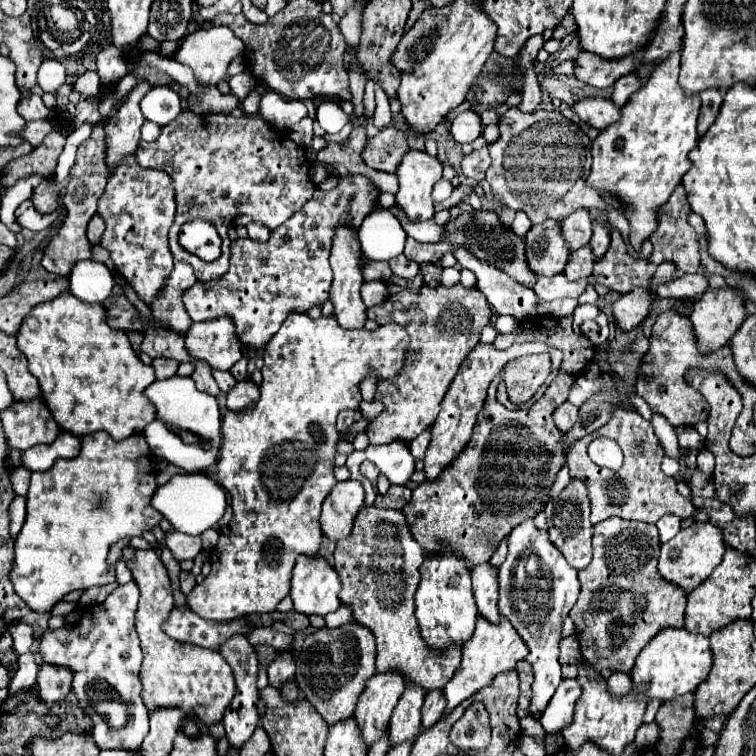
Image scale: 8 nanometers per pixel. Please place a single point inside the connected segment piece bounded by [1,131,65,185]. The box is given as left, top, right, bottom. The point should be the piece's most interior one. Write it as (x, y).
(42, 161)

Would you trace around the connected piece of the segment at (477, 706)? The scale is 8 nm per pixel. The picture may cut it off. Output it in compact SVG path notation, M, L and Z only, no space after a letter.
M473 703L451 729L451 743L461 749L485 749L491 741L489 713L481 703Z

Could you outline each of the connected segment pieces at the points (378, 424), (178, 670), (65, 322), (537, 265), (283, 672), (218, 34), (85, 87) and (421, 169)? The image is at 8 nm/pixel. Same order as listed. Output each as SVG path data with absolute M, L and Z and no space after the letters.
M421 287L419 291L399 291L389 295L383 305L371 307L367 317L377 325L399 323L409 333L407 363L393 377L383 379L377 385L375 401L385 405L385 411L367 425L367 437L371 445L385 445L387 441L411 443L419 433L429 429L439 413L439 405L455 379L467 353L479 343L479 335L489 325L493 309L477 287Z
M115 543L111 547L109 561L111 563L123 561L131 569L131 575L139 585L139 607L135 613L135 629L143 649L143 665L139 671L139 681L143 687L141 697L143 703L147 705L147 711L151 713L155 709L179 707L187 715L195 713L207 727L221 723L223 713L235 695L235 677L227 661L223 661L223 657L217 651L195 645L183 645L163 633L161 625L171 613L173 595L159 553L155 549L137 549L135 557L127 559L123 557L119 543Z
M63 293L55 301L41 303L23 320L17 333L17 345L27 357L31 375L39 381L41 397L63 431L77 437L107 431L115 441L123 441L135 433L141 433L155 419L155 405L151 405L151 401L143 395L145 387L155 381L155 371L153 367L141 363L123 331L113 331L105 323L103 305L79 301L71 293Z
M545 221L533 225L525 237L525 257L527 265L535 275L553 277L563 273L563 267L569 257L569 247L561 237L557 221Z
M289 651L289 653L281 653L281 655L269 665L269 671L267 671L269 685L275 687L275 689L281 689L281 687L285 685L285 681L293 679L293 673L295 673L293 651Z
M211 27L209 31L199 29L187 35L175 59L193 69L195 77L203 85L217 85L223 77L227 77L227 67L233 57L241 55L245 49L243 41L231 33L229 27Z
M85 71L83 75L79 75L79 77L77 77L77 81L75 81L73 89L75 89L75 91L79 91L81 95L85 95L85 97L95 99L95 97L99 95L99 89L101 89L101 83L99 83L97 73L95 73L95 71Z
M407 151L401 165L397 167L399 193L395 195L395 205L403 209L405 217L411 221L427 221L433 217L431 191L441 179L443 165L437 157L425 151Z

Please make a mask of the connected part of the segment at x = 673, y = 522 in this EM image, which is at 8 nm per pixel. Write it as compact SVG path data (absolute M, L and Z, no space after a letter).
M665 515L661 517L661 521L657 523L657 529L659 529L659 541L665 543L669 541L671 537L675 537L679 533L679 527L681 527L681 519L675 517L675 515Z

